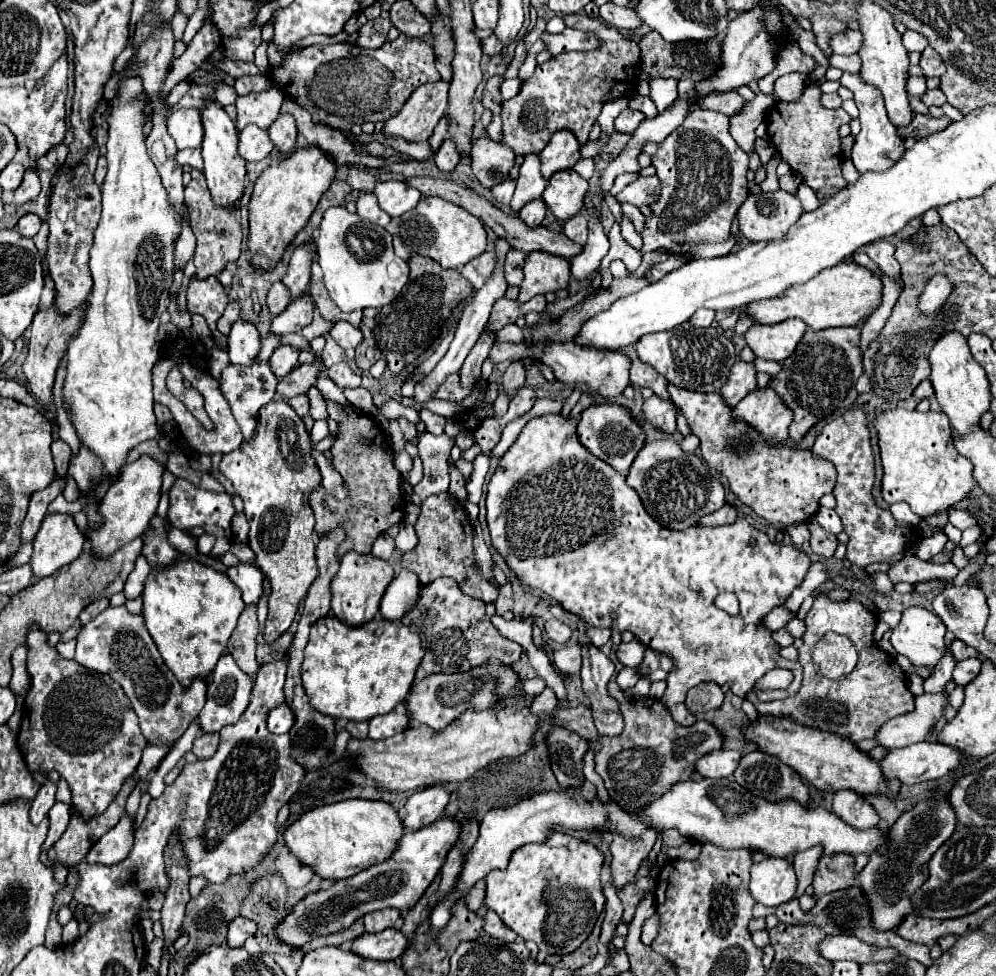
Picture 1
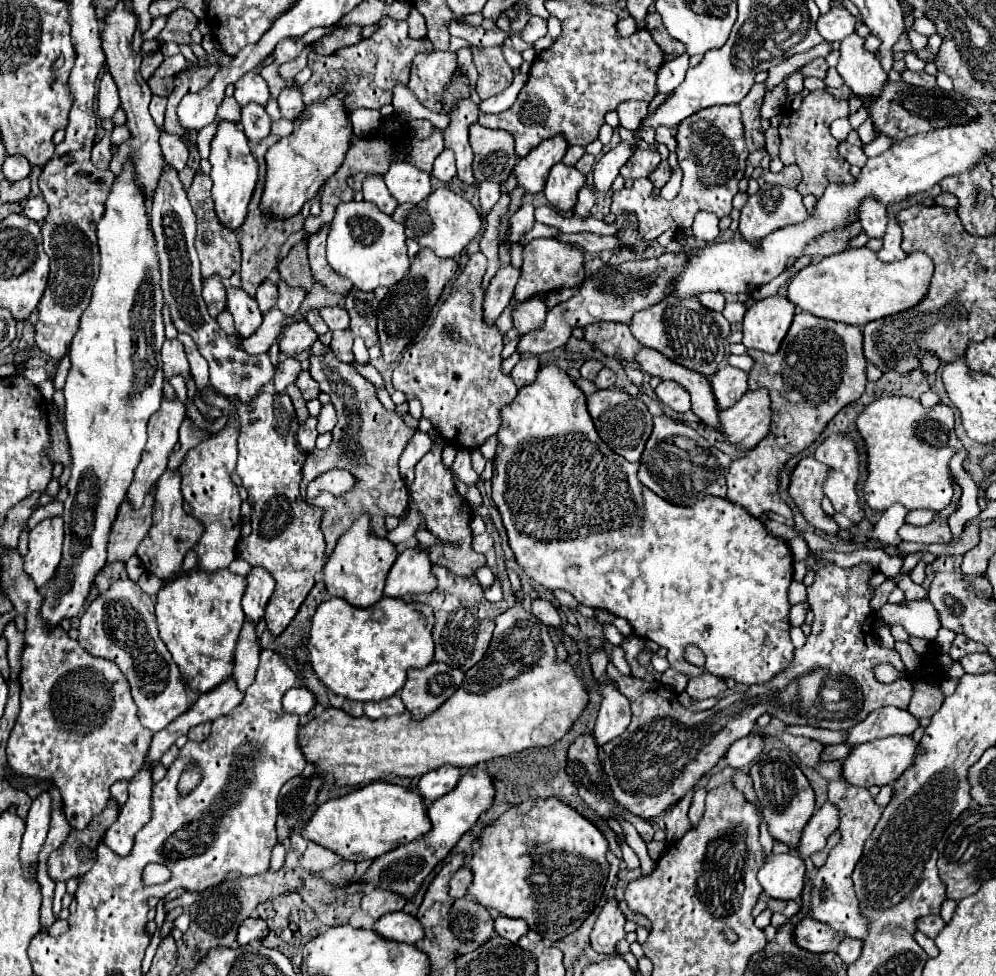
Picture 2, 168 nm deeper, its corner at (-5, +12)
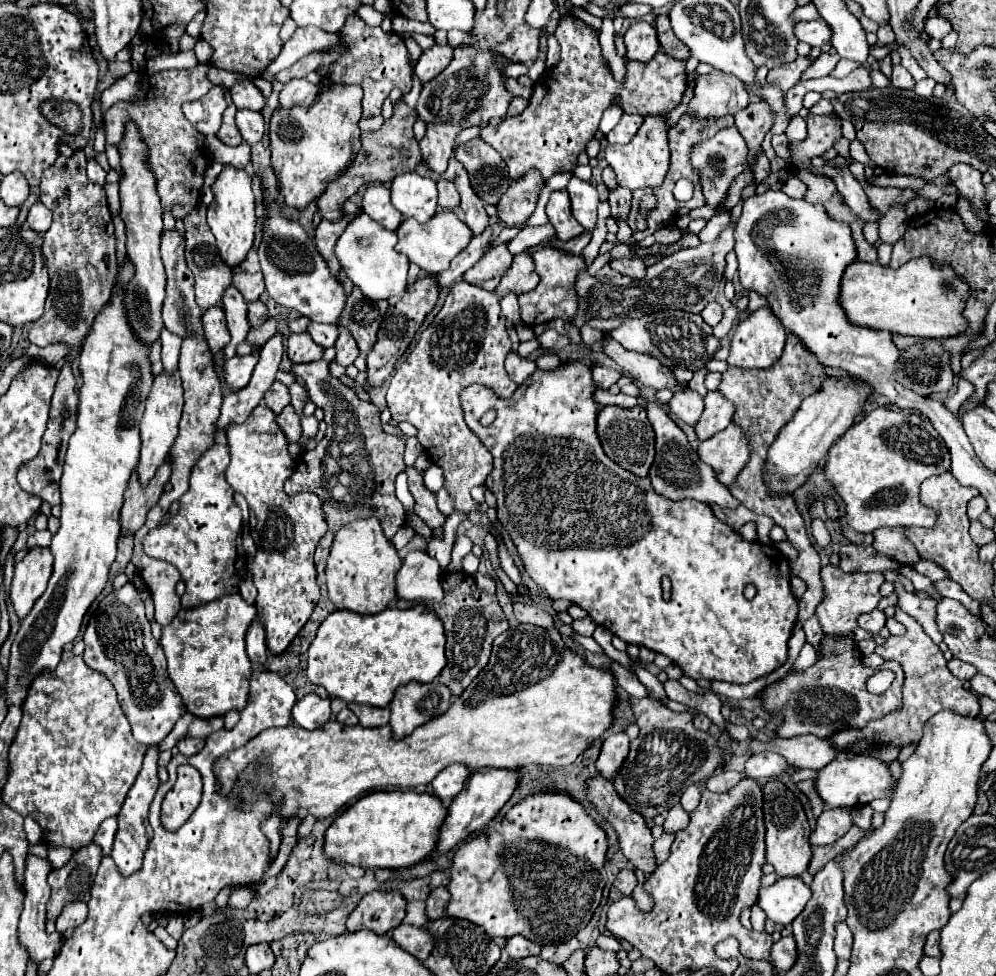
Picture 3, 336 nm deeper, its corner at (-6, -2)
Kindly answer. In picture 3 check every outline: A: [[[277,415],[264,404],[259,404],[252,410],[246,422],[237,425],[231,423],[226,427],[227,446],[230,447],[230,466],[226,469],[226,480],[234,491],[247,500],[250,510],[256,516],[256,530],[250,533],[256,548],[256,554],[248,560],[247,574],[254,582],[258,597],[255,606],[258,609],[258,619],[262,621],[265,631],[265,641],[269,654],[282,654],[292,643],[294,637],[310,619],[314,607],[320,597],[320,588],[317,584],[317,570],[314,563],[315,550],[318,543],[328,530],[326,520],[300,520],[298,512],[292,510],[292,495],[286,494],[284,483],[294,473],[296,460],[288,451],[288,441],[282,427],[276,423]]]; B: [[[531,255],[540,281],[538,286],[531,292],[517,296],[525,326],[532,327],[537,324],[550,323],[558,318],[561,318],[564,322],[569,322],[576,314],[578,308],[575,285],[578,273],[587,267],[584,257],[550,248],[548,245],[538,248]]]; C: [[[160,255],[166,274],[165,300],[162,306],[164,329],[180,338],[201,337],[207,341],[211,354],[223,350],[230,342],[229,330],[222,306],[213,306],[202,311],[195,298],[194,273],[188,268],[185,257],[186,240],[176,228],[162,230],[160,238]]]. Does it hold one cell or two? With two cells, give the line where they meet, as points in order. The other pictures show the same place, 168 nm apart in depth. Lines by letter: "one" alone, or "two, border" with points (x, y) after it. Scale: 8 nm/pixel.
A: one
B: one
C: two, border (203, 311), (201, 322), (204, 339)

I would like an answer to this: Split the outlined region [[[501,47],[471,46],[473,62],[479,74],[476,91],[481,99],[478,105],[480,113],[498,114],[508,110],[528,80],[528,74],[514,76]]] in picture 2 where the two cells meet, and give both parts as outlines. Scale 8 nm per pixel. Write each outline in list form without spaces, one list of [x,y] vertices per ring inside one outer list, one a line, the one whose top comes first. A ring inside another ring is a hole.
[[[471,46],[473,62],[479,74],[476,91],[481,100],[505,91],[513,83],[513,69],[506,62],[501,47]]]
[[[519,73],[515,75],[513,83],[505,91],[479,102],[478,108],[480,113],[498,114],[499,112],[508,110],[515,103],[515,100],[517,100],[517,96],[527,80],[528,74]]]

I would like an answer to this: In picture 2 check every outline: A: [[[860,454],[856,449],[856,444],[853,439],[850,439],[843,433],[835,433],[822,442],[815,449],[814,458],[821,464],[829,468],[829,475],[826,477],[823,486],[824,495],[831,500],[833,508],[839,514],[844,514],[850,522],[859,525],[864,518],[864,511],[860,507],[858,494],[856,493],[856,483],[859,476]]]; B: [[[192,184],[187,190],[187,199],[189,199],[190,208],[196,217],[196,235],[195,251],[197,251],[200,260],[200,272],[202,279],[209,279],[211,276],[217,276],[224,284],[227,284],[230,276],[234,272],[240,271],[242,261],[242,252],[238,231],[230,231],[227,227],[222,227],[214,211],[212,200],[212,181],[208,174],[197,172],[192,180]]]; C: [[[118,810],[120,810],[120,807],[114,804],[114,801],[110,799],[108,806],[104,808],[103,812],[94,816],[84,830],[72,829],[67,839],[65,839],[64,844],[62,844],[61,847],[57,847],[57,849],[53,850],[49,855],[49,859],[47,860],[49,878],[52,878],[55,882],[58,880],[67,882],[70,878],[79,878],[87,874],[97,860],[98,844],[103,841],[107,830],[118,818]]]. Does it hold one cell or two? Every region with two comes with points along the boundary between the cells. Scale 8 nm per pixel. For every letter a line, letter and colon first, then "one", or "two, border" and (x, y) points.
A: one
B: one
C: one

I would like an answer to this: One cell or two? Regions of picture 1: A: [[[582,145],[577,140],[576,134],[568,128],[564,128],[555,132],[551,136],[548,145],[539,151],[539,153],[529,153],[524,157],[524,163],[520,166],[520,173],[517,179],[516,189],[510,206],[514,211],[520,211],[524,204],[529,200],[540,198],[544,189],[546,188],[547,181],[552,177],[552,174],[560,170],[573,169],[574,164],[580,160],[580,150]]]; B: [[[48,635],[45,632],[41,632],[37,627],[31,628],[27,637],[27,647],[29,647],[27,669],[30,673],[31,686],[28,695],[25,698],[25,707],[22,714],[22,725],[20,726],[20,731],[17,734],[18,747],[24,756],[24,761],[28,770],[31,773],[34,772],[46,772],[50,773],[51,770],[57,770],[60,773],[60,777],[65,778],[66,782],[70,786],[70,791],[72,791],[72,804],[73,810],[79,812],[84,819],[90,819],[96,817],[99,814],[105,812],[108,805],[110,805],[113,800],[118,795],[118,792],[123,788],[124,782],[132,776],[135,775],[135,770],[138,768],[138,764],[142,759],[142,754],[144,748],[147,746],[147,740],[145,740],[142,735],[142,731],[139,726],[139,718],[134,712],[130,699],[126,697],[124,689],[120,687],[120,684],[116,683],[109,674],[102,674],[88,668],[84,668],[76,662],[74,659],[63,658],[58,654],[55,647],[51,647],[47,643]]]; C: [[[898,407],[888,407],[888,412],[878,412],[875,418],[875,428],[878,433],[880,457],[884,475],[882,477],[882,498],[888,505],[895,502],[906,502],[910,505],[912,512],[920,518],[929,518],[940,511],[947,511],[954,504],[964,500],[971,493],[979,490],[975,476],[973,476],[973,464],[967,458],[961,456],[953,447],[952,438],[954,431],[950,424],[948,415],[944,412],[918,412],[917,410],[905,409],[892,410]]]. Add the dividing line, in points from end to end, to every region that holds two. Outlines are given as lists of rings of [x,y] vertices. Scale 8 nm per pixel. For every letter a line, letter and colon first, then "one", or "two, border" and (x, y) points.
A: two, border (539, 152), (540, 170), (547, 180)
B: one
C: one

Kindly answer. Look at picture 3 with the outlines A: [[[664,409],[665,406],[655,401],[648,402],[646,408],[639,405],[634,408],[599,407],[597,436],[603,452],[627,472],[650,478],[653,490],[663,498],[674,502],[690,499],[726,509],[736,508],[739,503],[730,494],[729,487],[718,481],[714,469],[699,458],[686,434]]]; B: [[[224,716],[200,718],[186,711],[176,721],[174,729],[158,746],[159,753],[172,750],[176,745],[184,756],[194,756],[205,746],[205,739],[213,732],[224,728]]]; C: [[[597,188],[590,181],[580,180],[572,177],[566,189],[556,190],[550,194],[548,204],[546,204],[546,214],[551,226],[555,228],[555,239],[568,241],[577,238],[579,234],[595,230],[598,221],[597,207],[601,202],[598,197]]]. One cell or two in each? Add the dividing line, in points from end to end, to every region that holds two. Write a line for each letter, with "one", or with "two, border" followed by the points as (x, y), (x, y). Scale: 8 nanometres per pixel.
A: two, border (645, 408), (647, 419), (654, 434), (654, 456), (647, 476)
B: two, border (204, 739), (196, 736), (186, 736), (177, 745)
C: two, border (566, 189), (566, 193), (569, 196), (570, 212), (585, 230)

